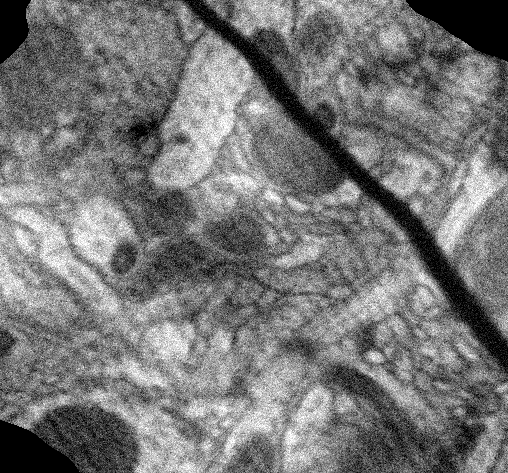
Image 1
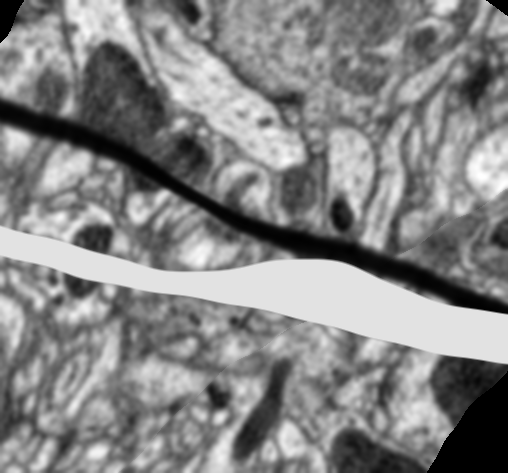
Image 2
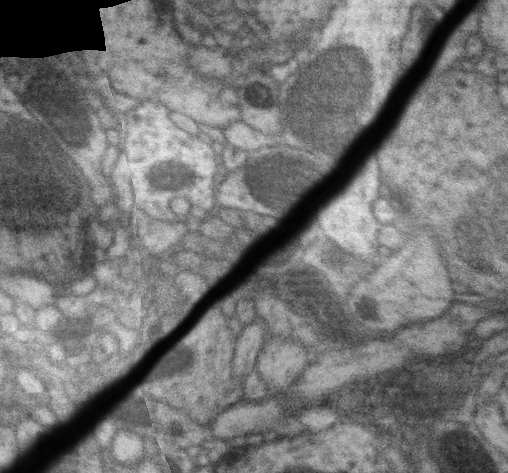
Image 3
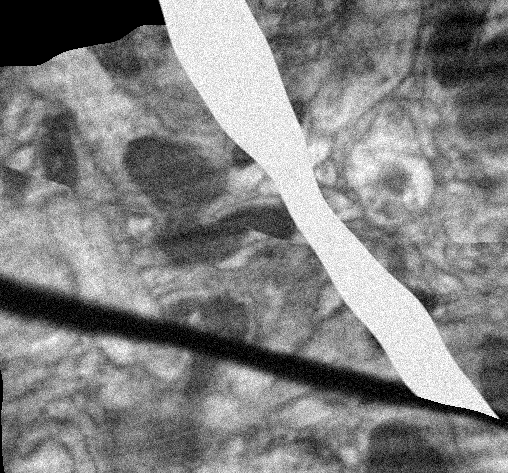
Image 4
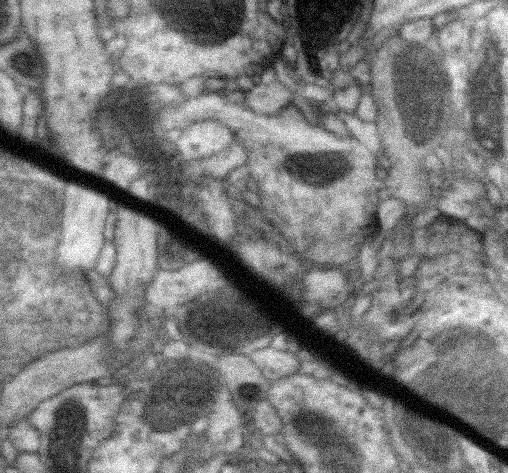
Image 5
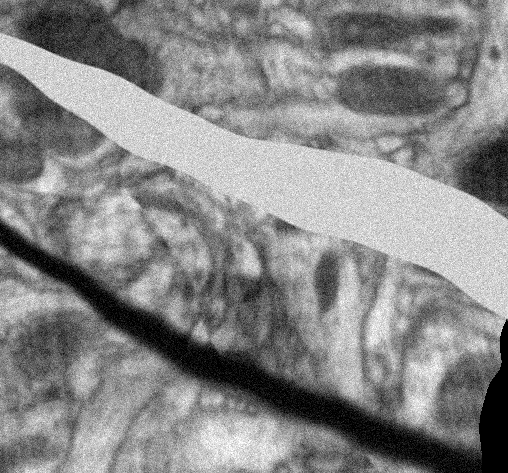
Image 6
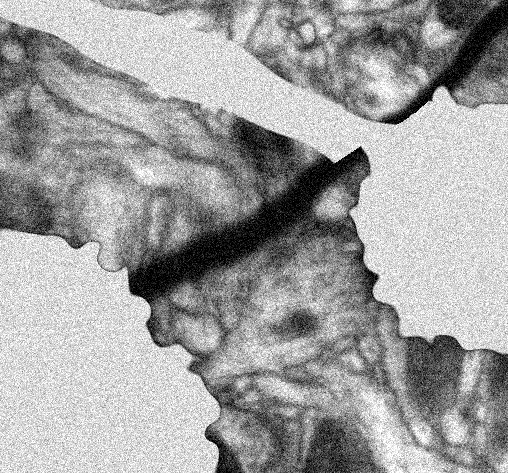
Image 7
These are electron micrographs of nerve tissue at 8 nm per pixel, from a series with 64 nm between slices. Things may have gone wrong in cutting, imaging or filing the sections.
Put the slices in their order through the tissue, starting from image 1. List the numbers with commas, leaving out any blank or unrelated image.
1, 2, 3, 4, 5, 6, 7

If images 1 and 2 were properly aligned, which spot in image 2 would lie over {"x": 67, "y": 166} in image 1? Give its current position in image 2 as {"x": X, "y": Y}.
{"x": 356, "y": 93}

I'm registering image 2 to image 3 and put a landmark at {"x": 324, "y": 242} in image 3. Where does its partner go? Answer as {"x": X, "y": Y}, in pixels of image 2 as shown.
{"x": 285, "y": 183}

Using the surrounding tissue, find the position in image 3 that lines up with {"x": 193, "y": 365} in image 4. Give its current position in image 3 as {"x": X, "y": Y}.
{"x": 345, "y": 318}

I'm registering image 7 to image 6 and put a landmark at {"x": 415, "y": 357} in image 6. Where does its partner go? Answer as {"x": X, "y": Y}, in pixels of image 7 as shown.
{"x": 248, "y": 421}

